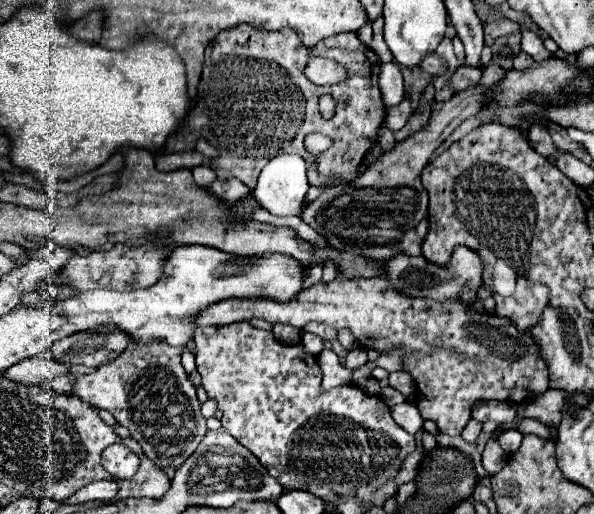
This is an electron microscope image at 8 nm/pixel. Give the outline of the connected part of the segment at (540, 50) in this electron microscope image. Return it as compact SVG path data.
M524 30L524 32L522 32L522 50L524 50L528 56L532 56L536 62L542 62L542 60L552 58L552 54L544 48L542 38L540 38L536 32L530 32L530 30Z

